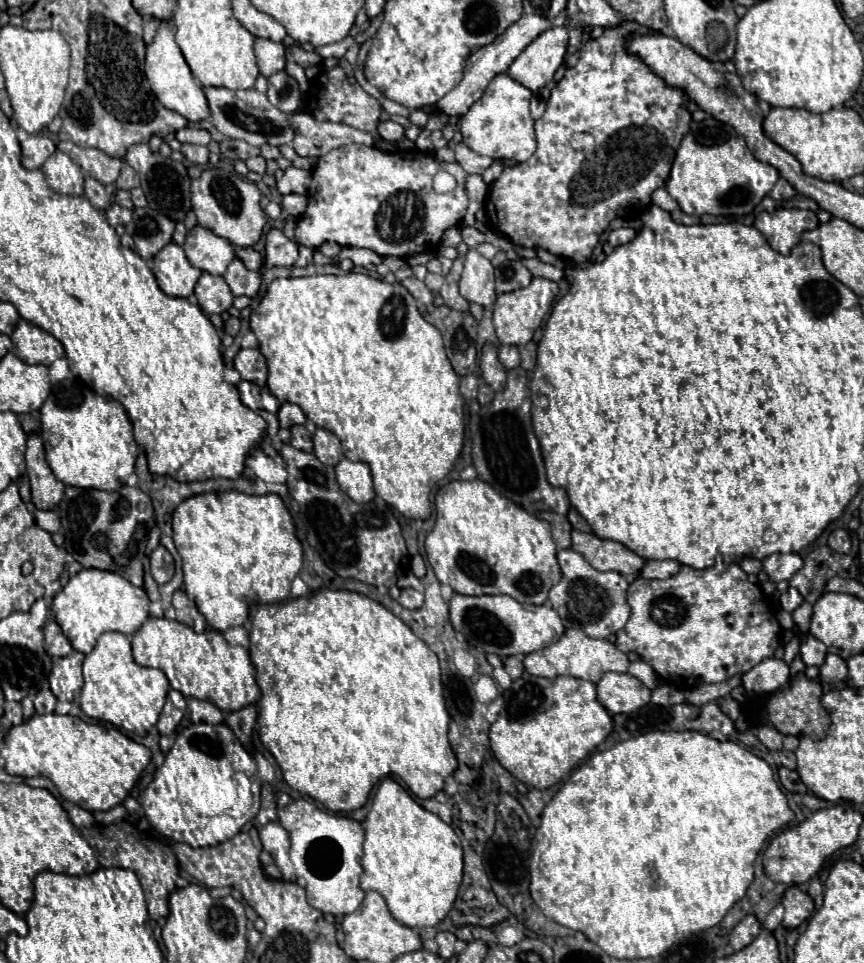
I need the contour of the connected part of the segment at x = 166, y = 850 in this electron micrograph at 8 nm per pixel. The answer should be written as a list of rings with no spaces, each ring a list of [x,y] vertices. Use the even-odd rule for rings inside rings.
[[[116,823],[116,825],[106,825],[106,827],[88,827],[82,829],[86,841],[90,843],[90,847],[96,851],[96,859],[100,863],[100,867],[108,869],[108,867],[124,867],[130,869],[138,875],[138,881],[144,889],[146,895],[146,903],[148,903],[148,913],[152,919],[160,919],[168,915],[168,897],[170,893],[176,889],[176,877],[178,877],[178,859],[172,851],[172,847],[164,847],[164,843],[146,837],[144,833],[140,833],[134,825],[130,823]]]

